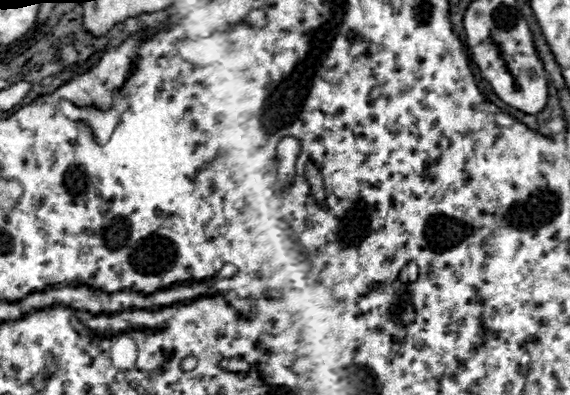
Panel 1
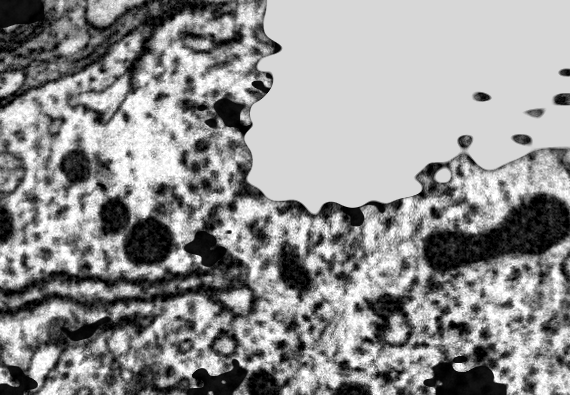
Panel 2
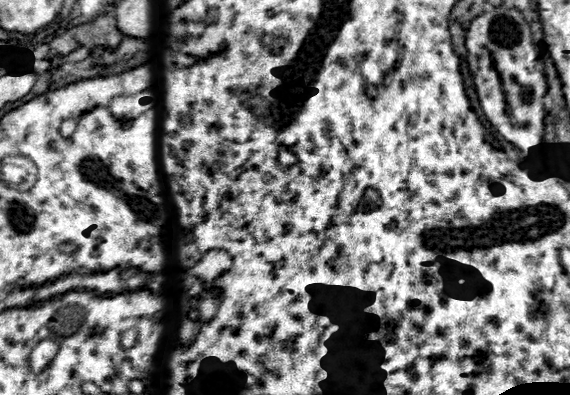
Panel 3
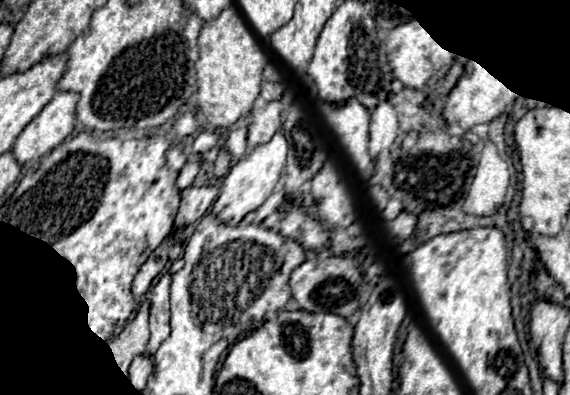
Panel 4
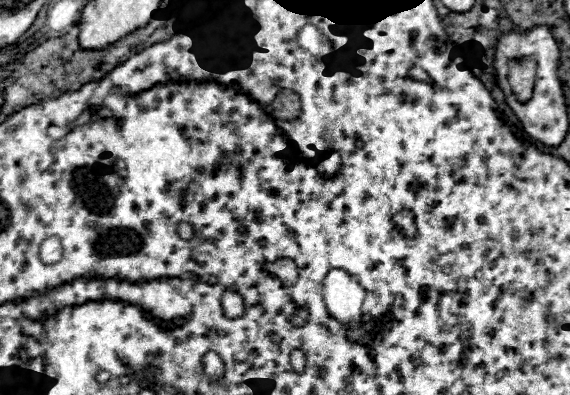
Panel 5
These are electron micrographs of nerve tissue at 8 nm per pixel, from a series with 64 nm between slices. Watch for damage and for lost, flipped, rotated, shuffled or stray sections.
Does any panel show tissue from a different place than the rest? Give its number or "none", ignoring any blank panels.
4

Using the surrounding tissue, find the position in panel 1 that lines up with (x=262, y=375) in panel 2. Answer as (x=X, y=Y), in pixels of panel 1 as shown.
(x=275, y=385)

